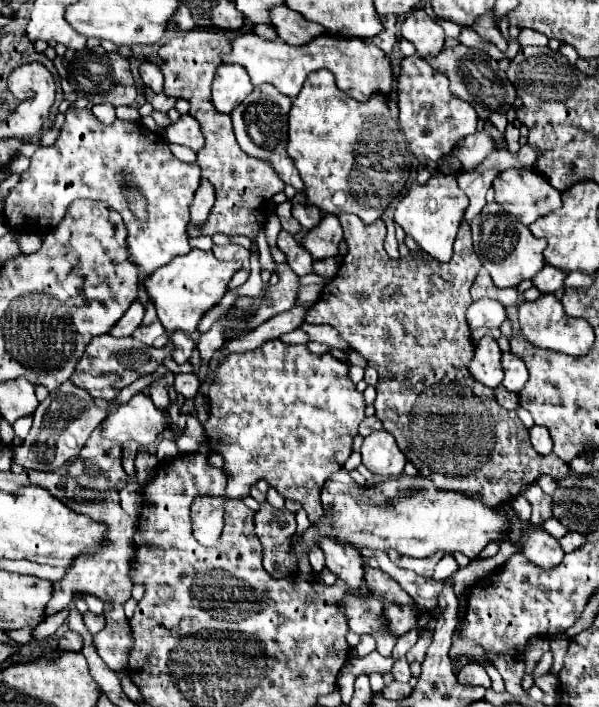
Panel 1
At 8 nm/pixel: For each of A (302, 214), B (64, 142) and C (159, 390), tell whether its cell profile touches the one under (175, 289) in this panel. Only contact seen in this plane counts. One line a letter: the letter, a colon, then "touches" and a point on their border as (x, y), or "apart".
A: apart
B: touches (170, 260)
C: apart

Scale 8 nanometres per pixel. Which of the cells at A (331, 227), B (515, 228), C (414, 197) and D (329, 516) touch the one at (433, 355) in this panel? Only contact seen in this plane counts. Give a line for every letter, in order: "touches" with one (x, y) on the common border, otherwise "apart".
A: touches (341, 227)
B: touches (473, 244)
C: touches (452, 250)
D: touches (465, 492)

